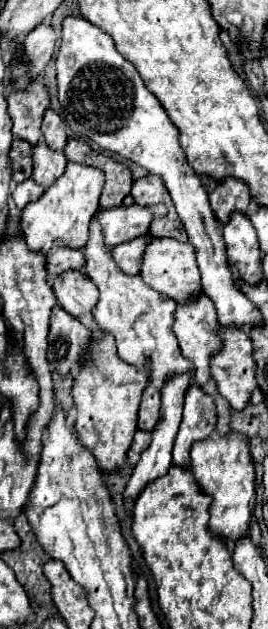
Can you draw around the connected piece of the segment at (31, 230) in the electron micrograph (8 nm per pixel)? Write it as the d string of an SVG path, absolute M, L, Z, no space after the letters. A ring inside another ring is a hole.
M69 162L63 176L49 186L43 196L31 204L27 204L21 212L21 230L25 244L33 252L47 252L53 242L63 242L69 248L83 248L89 238L89 222L93 214L99 210L99 196L103 192L105 174L93 166L73 164Z

